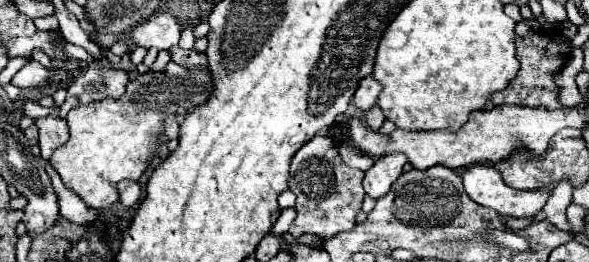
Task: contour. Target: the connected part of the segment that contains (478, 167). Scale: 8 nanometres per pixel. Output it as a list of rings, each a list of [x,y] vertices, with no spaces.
[[[475,164],[475,166],[467,168],[463,172],[463,186],[465,186],[465,192],[469,194],[469,198],[473,202],[477,202],[481,206],[487,206],[487,208],[493,208],[501,216],[517,216],[517,218],[535,216],[537,212],[541,212],[545,202],[549,200],[549,196],[553,192],[551,188],[541,188],[541,190],[531,190],[531,192],[515,190],[515,188],[503,184],[503,178],[499,176],[499,170],[491,164]]]

